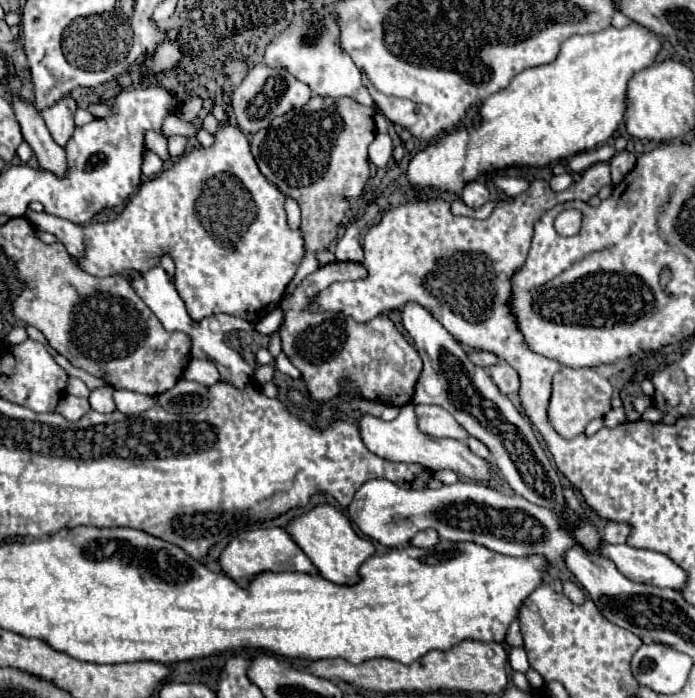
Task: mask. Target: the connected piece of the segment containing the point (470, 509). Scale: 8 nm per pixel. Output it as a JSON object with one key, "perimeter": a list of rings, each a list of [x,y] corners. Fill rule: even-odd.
{"perimeter":[[[372,479],[356,491],[354,501],[348,505],[348,513],[366,537],[380,541],[386,547],[396,547],[428,527],[436,529],[442,539],[474,541],[478,545],[486,545],[490,551],[510,557],[542,553],[550,563],[560,561],[562,553],[574,545],[556,513],[550,513],[550,509],[542,509],[518,495],[504,495],[482,483],[460,481],[438,489],[416,491],[398,487],[386,479]]]}

